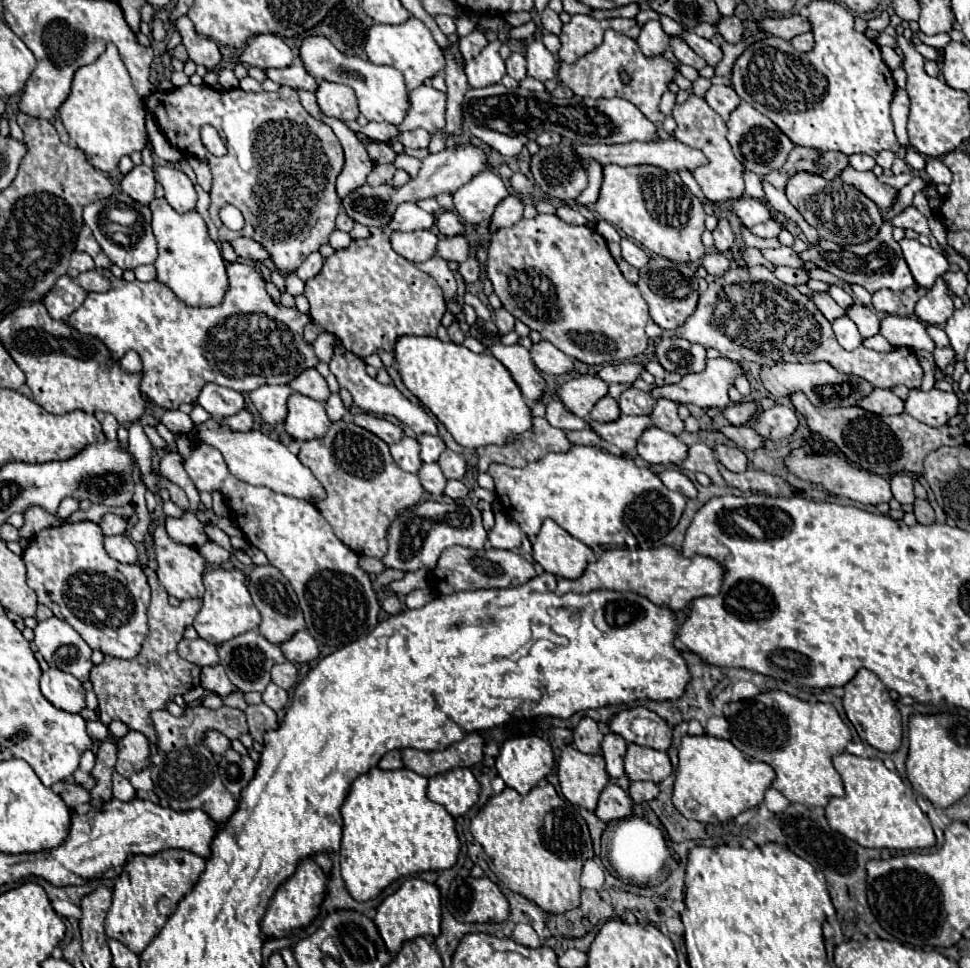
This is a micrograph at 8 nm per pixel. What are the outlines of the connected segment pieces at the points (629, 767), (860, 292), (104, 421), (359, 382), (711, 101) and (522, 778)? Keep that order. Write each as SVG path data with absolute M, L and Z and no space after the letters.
M629 744L625 756L625 772L629 780L649 780L659 784L663 778L671 774L671 760L667 752L659 752L653 748Z
M853 284L853 286L851 286L851 290L853 290L853 294L855 294L855 302L857 302L857 304L867 306L869 310L873 310L873 304L871 304L871 294L869 294L863 286Z
M101 414L101 426L103 426L103 432L109 440L115 440L117 438L117 420L111 416L111 414Z
M335 347L333 358L328 365L331 372L337 376L340 387L350 392L355 406L359 406L365 412L373 412L373 414L381 414L381 416L391 414L399 422L407 424L415 434L431 434L431 436L437 436L437 426L435 426L433 418L419 404L409 402L395 386L383 386L375 378L371 378L365 372L365 362L359 356L353 356L353 354L349 354L349 358L345 358L345 356L347 356L345 350L338 351L338 348Z
M711 86L705 94L707 104L723 118L727 120L729 114L739 106L741 98L737 96L737 92L731 86Z
M539 736L507 740L495 758L495 766L503 782L519 794L527 794L537 786L537 782L551 772L553 764L555 758L551 746Z

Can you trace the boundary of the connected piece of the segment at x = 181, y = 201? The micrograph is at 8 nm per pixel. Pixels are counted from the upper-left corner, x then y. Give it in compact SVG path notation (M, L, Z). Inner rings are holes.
M159 166L155 168L157 180L165 188L165 200L171 204L177 212L191 212L197 204L197 192L193 188L193 182L173 166Z

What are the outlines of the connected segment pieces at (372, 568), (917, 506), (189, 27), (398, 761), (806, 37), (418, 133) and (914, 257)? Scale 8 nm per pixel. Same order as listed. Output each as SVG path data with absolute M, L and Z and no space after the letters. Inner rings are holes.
M369 556L359 558L359 568L363 568L365 572L373 572L373 574L381 574L385 570L385 566L377 558L369 558Z
M917 498L917 500L913 502L913 514L917 516L917 522L919 522L919 524L933 524L933 522L935 522L933 508L929 506L927 500Z
M181 16L177 20L177 30L183 38L183 46L189 52L189 58L195 64L203 64L207 70L213 70L221 62L221 52L215 40L209 40L207 36L201 36L195 32L193 22L187 16Z
M391 750L391 752L387 752L387 754L379 760L377 766L383 768L383 770L399 770L399 768L403 768L405 764L403 764L403 758L401 758L401 750Z
M805 32L805 34L799 34L791 40L791 46L797 50L797 52L809 52L813 48L813 34L811 32Z
M417 128L413 132L401 132L399 140L401 140L401 144L405 148L427 148L429 140L431 140L431 134L421 130L421 128Z
M903 238L899 240L905 262L919 286L933 286L939 276L943 276L949 268L949 262L943 254L933 250L931 246L923 246L919 240Z

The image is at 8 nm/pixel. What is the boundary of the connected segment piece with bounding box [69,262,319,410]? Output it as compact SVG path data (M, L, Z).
M247 262L227 264L229 290L223 304L215 308L189 308L181 304L175 294L157 280L127 282L113 276L109 268L97 268L97 272L101 272L111 282L109 292L89 292L81 308L77 308L69 316L69 326L101 340L109 348L113 360L121 360L125 352L135 350L143 362L139 388L143 396L157 408L177 410L183 402L195 404L201 388L209 382L233 388L237 392L251 392L263 384L285 386L307 368L315 368L319 364L319 358L313 352L313 344L303 338L303 328L311 318L297 308L277 304L267 294L261 274Z

